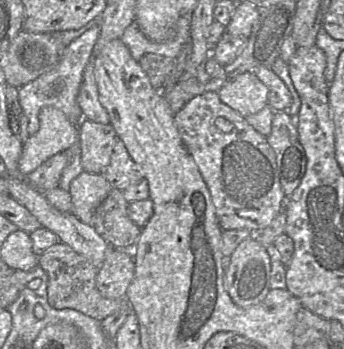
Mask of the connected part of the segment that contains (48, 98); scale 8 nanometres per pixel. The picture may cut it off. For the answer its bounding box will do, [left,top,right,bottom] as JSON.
[18,17,100,136]

